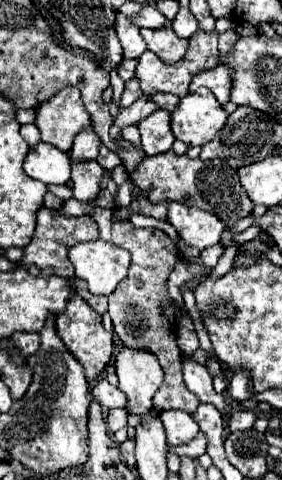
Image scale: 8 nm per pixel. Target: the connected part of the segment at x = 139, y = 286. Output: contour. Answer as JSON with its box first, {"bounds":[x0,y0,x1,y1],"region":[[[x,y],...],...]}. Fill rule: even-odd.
{"bounds":[109,216,199,414],"region":[[[113,216],[111,242],[125,248],[131,254],[131,266],[129,266],[127,278],[109,294],[109,316],[113,320],[115,334],[121,338],[121,344],[125,344],[129,348],[149,348],[157,356],[157,360],[165,372],[165,380],[153,396],[153,406],[157,410],[179,408],[179,410],[185,410],[191,414],[199,406],[199,400],[197,400],[197,396],[193,396],[187,390],[187,386],[183,382],[181,352],[177,346],[175,326],[169,324],[159,310],[159,302],[171,300],[167,296],[165,282],[167,282],[169,272],[179,262],[173,242],[169,240],[169,236],[163,230],[135,228],[129,220],[119,220],[115,216]]]}

